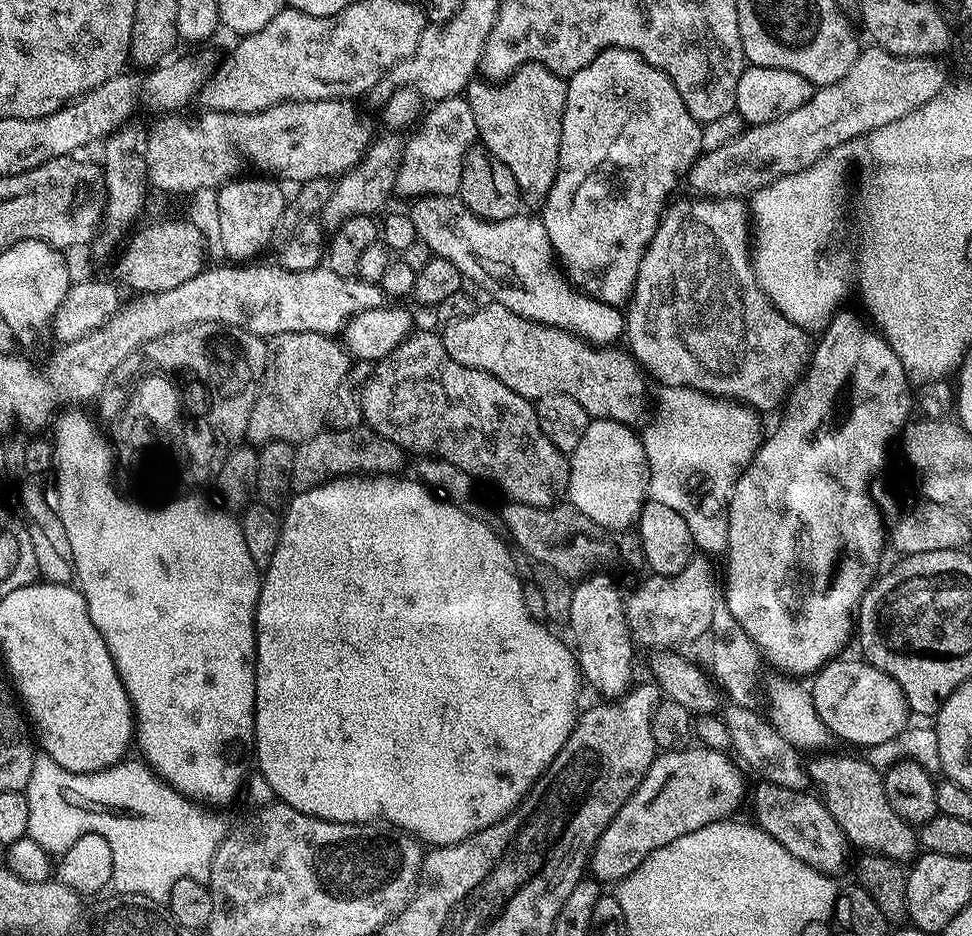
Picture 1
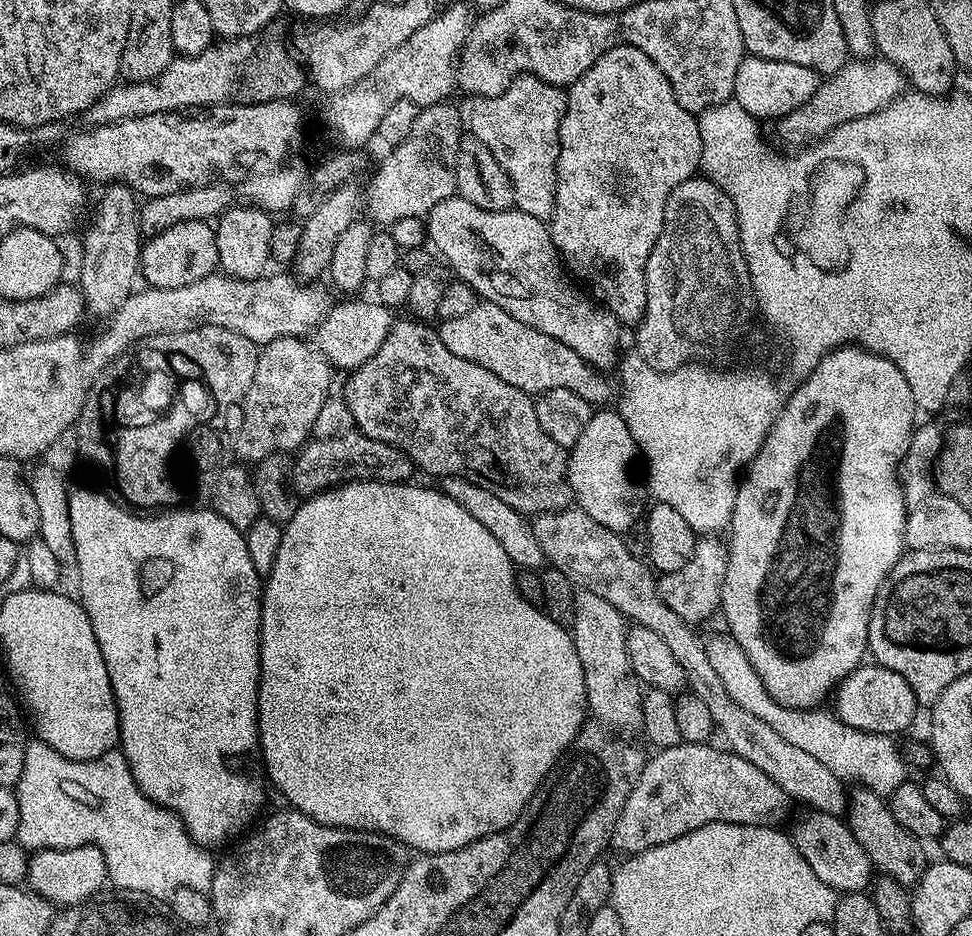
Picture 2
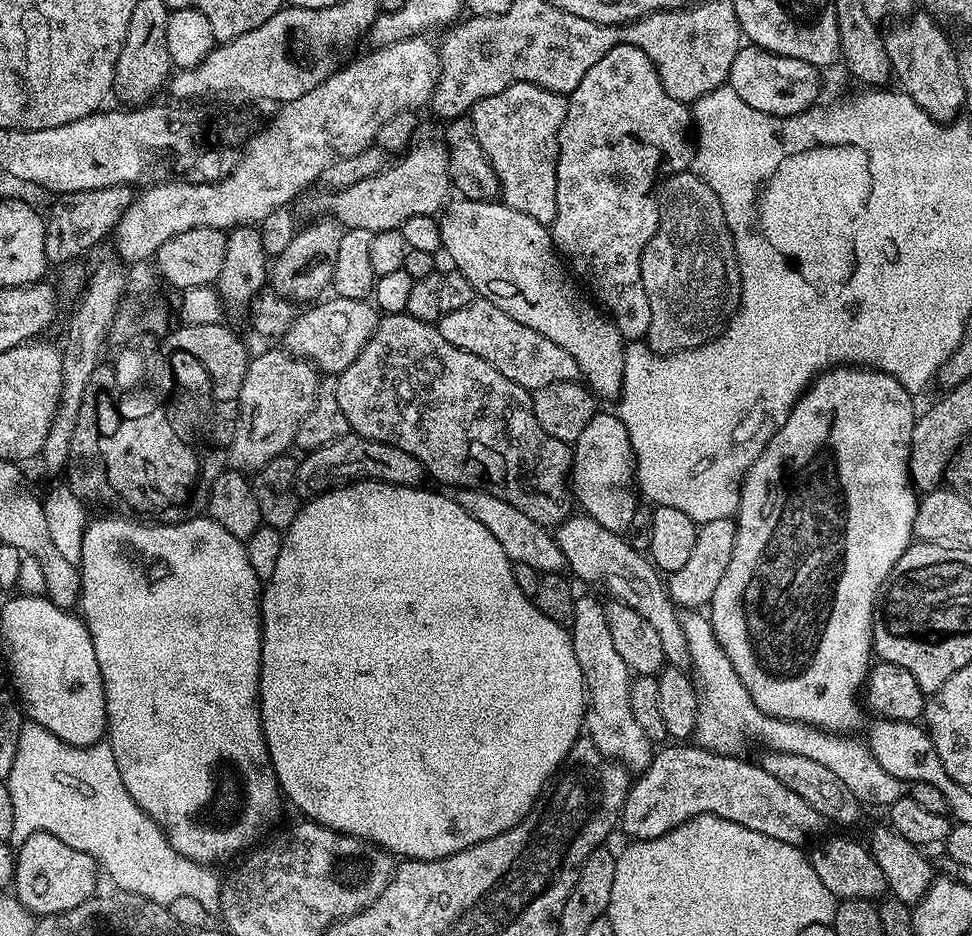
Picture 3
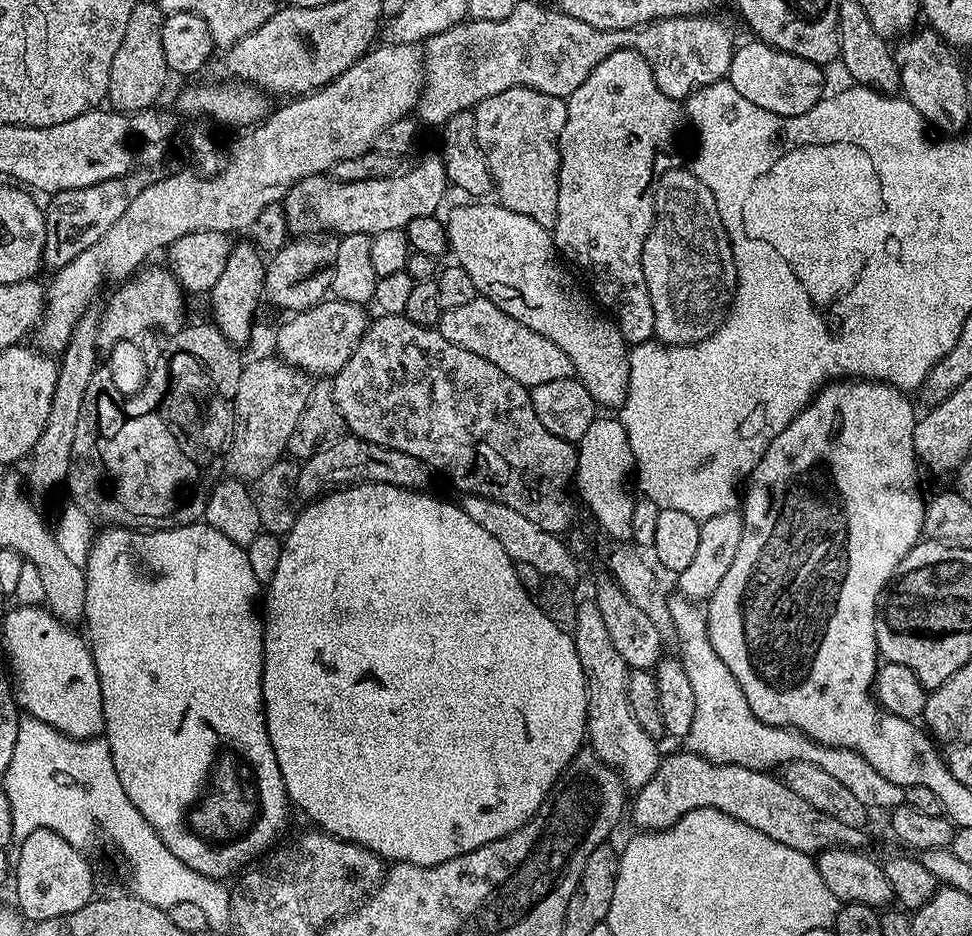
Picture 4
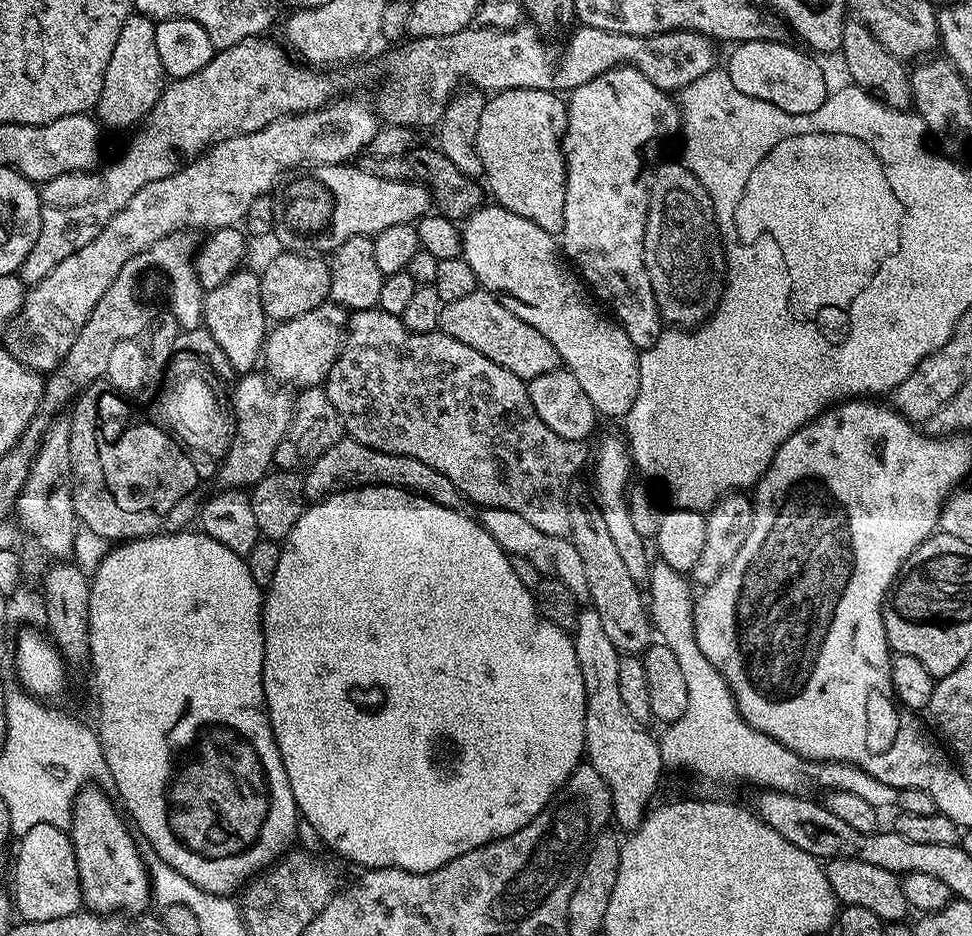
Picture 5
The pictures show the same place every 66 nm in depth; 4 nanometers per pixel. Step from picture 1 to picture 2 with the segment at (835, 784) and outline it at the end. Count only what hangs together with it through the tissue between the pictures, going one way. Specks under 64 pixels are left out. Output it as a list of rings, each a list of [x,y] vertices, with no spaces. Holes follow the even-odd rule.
[[[863,786],[853,787],[848,798],[846,823],[854,838],[858,838],[858,846],[866,850],[877,873],[894,878],[894,882],[907,889],[920,881],[930,863],[930,857],[924,853],[925,845],[921,840],[910,834],[910,830],[906,830],[906,826],[902,826],[898,818],[894,818],[885,797]]]

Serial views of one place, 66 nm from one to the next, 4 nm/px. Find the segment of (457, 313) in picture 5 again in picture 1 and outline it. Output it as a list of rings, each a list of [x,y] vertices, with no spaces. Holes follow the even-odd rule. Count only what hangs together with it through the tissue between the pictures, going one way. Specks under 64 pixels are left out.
[[[488,302],[485,308],[484,305],[477,307],[470,318],[458,318],[443,325],[442,339],[446,354],[450,354],[454,362],[462,362],[462,366],[470,366],[498,378],[498,382],[510,386],[514,394],[522,394],[533,402],[541,400],[546,394],[570,394],[570,398],[574,398],[574,402],[578,402],[589,417],[617,420],[629,426],[637,423],[635,420],[644,406],[646,376],[627,351],[619,352],[616,346],[593,346],[578,336],[571,336],[566,330],[527,320],[514,314],[514,310],[506,310],[506,306],[495,302]]]

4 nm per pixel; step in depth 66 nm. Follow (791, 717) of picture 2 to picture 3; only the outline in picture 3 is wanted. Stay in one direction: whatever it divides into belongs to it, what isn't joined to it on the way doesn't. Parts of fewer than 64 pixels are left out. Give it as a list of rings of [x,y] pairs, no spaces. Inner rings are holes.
[[[688,610],[681,615],[682,630],[686,633],[686,642],[690,645],[692,668],[695,675],[700,675],[702,685],[702,699],[700,713],[694,733],[694,740],[701,748],[709,752],[731,753],[732,748],[744,732],[749,732],[756,740],[761,740],[773,752],[788,754],[802,754],[802,758],[810,758],[822,766],[838,774],[839,780],[854,793],[854,798],[860,800],[861,805],[884,804],[890,806],[898,802],[898,798],[905,795],[905,785],[894,774],[882,768],[882,762],[867,743],[864,744],[852,734],[841,734],[839,731],[829,731],[826,728],[815,728],[813,724],[803,724],[797,720],[783,720],[767,716],[758,708],[750,690],[742,684],[738,670],[734,668],[727,652],[722,648],[716,635],[711,619],[703,611]]]

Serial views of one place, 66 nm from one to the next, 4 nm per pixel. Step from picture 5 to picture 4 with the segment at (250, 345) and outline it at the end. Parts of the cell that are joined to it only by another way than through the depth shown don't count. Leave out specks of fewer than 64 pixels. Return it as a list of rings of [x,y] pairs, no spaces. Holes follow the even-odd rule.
[[[244,238],[244,241],[233,243],[232,249],[230,250],[230,254],[226,258],[226,266],[222,270],[222,275],[218,278],[218,282],[214,282],[214,286],[212,287],[212,291],[210,293],[210,299],[212,299],[212,316],[211,319],[214,321],[216,325],[216,329],[219,330],[223,336],[228,339],[229,342],[235,344],[237,346],[244,346],[244,343],[247,342],[248,339],[252,336],[252,323],[256,320],[256,311],[260,308],[260,300],[262,304],[262,297],[264,296],[264,269],[266,267],[265,257],[262,255],[259,248],[256,247],[255,244],[252,243],[251,239]]]

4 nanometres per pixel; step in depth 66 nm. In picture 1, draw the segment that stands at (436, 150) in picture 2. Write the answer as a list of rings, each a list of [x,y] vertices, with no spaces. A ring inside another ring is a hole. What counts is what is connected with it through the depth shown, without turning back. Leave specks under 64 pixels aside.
[[[463,95],[435,101],[425,111],[415,131],[404,141],[404,153],[400,156],[400,167],[396,169],[395,191],[404,196],[412,196],[411,198],[457,195],[459,183],[462,182],[464,155],[472,149],[477,140],[474,113],[470,111],[467,99]]]

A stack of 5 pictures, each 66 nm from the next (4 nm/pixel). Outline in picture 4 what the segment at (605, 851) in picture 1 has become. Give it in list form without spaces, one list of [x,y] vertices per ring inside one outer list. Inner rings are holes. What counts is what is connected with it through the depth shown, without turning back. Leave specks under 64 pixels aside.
[[[687,750],[676,752],[673,756],[665,755],[661,759],[658,770],[646,786],[642,786],[630,800],[630,816],[637,824],[637,829],[645,832],[659,832],[662,828],[668,828],[674,822],[678,822],[690,810],[699,808],[713,808],[738,822],[746,822],[748,826],[754,826],[754,830],[762,830],[766,838],[774,838],[774,842],[782,842],[782,846],[790,846],[790,850],[802,850],[809,854],[819,854],[828,848],[854,848],[857,850],[865,847],[867,831],[864,828],[846,826],[846,822],[838,822],[838,818],[830,818],[830,814],[822,814],[810,802],[805,802],[790,786],[786,786],[783,779],[774,777],[767,771],[759,768],[747,768],[737,764],[715,764],[698,754]]]

